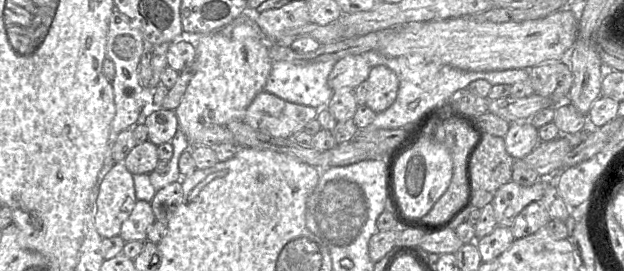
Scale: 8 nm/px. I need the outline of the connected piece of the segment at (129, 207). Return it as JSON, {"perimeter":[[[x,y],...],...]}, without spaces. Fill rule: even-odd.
{"perimeter":[[[115,162],[100,185],[95,203],[94,224],[98,234],[103,239],[119,235],[121,225],[132,213],[136,201],[133,174],[123,162]]]}

